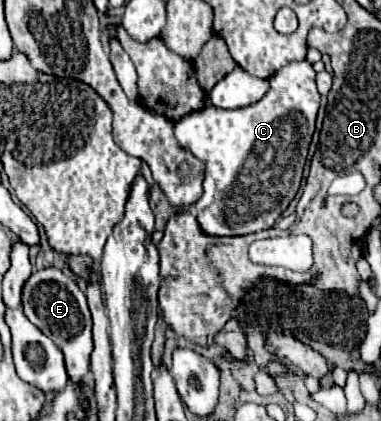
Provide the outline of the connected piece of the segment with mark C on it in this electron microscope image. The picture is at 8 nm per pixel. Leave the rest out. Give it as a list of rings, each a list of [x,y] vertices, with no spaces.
[[[290,62],[270,78],[270,90],[260,102],[238,110],[220,110],[210,106],[178,120],[174,128],[178,146],[204,162],[204,194],[196,202],[196,218],[206,234],[236,236],[270,228],[296,196],[320,106],[314,76],[316,72],[310,62]]]

